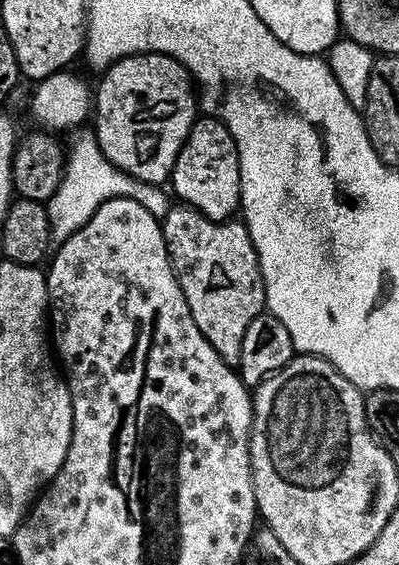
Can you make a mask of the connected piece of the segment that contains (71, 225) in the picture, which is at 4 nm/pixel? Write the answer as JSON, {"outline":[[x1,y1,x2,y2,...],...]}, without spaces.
{"outline":[[96,134,77,135,67,147,65,156,65,172,59,181,59,189,45,204,47,217,51,221,51,233,54,240,60,241,71,237,75,229,79,229,87,221,91,221,91,213,103,205,103,201,111,201,115,197,127,197,139,201,143,209,147,209,152,215,163,217,169,212,171,199,161,192,160,186,152,183,144,183,138,179,132,179,127,173,123,173,114,163,107,161,105,155,99,149]]}

